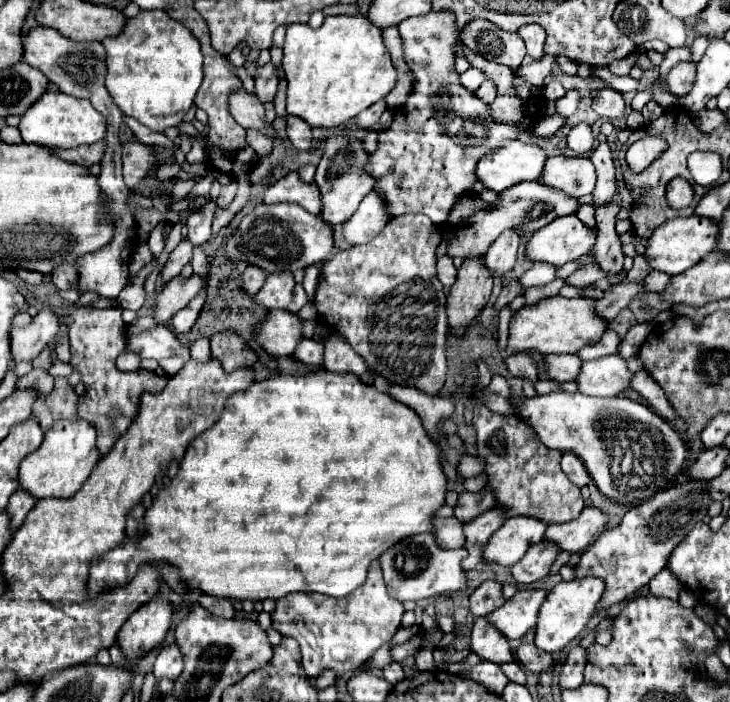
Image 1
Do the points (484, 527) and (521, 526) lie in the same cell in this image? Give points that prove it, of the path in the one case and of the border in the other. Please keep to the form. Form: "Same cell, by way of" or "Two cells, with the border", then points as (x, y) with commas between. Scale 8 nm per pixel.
Two cells, with the border (483, 562), (482, 553), (484, 547), (486, 546), (486, 543), (488, 543), (488, 541), (490, 540), (490, 537), (504, 524), (505, 518)

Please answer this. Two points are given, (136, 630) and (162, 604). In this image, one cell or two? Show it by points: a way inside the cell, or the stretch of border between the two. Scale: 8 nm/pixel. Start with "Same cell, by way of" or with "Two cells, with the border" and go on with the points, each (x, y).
Same cell, by way of (148, 633)

